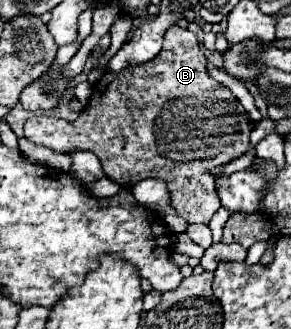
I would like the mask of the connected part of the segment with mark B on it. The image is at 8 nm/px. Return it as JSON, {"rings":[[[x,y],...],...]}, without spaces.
{"rings":[[[169,26],[161,52],[145,64],[129,64],[125,72],[103,72],[93,84],[89,104],[79,112],[75,122],[65,122],[51,116],[35,116],[25,122],[25,138],[47,146],[53,152],[91,150],[105,166],[107,178],[123,188],[131,188],[143,178],[161,178],[169,190],[169,204],[189,224],[209,224],[217,212],[217,190],[213,174],[219,166],[235,160],[249,150],[251,118],[231,90],[207,72],[207,58],[193,32],[179,26]]]}

